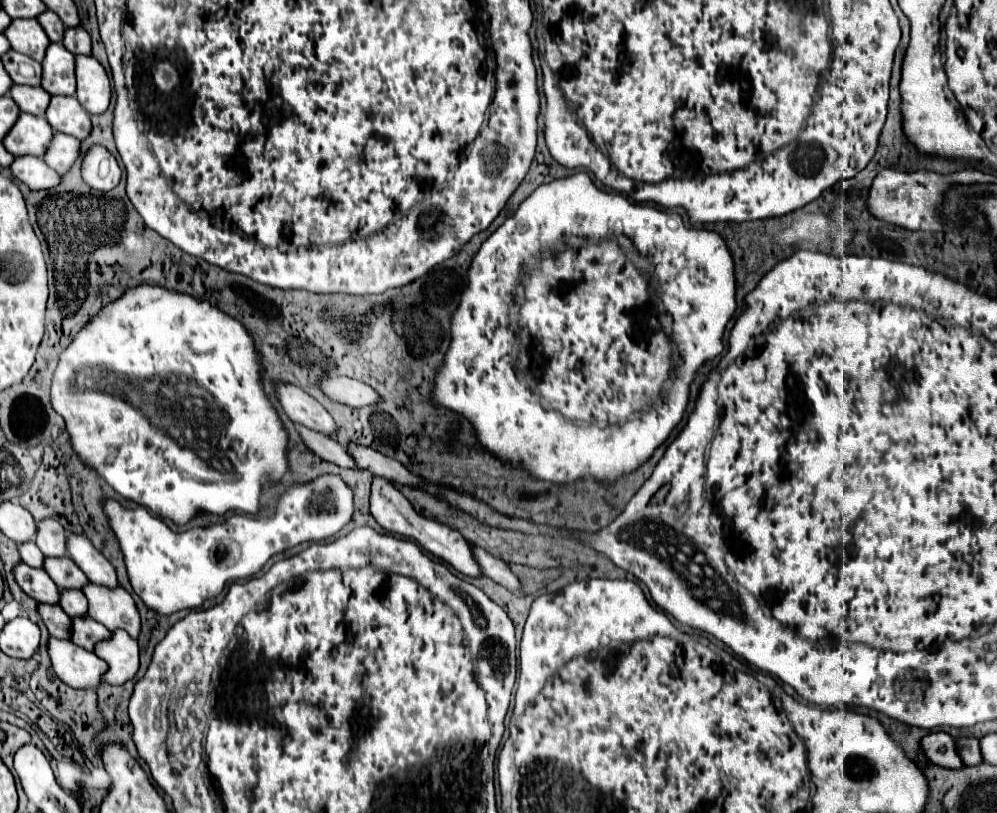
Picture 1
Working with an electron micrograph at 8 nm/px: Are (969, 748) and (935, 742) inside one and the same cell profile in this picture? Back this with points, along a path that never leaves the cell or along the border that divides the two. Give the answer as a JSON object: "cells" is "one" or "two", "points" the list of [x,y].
{"cells":"two","points":[[956,740],[957,752],[959,752],[961,760],[965,763],[965,766]]}

